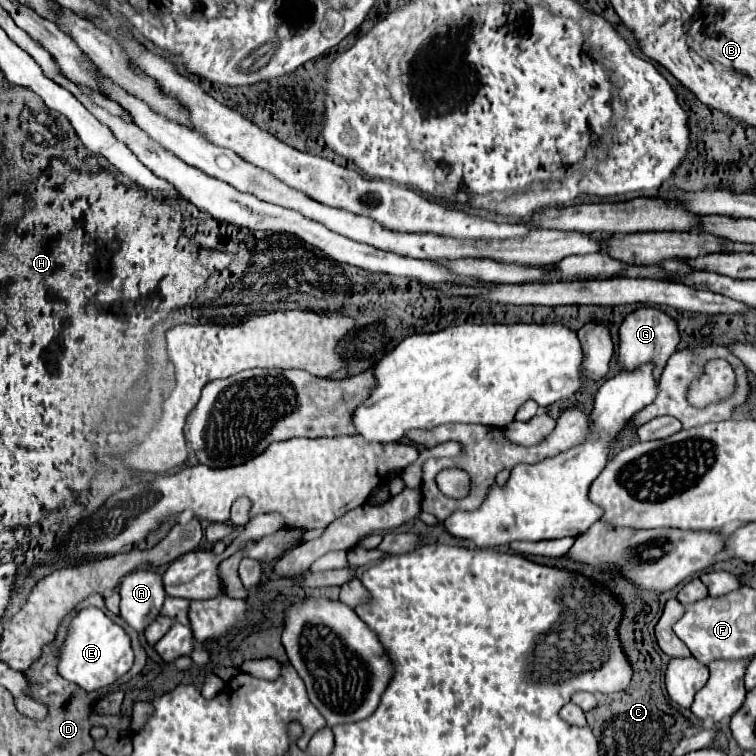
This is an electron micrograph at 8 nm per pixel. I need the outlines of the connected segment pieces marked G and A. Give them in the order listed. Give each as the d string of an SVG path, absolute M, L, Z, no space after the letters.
M639 307L633 313L629 313L619 329L619 365L625 371L631 371L633 367L639 367L647 361L653 361L657 365L657 379L661 377L661 371L667 363L667 359L675 353L679 343L679 331L673 317L669 317L665 311L655 307Z
M137 569L119 585L121 593L121 617L141 633L161 611L165 589L161 575L155 571Z

